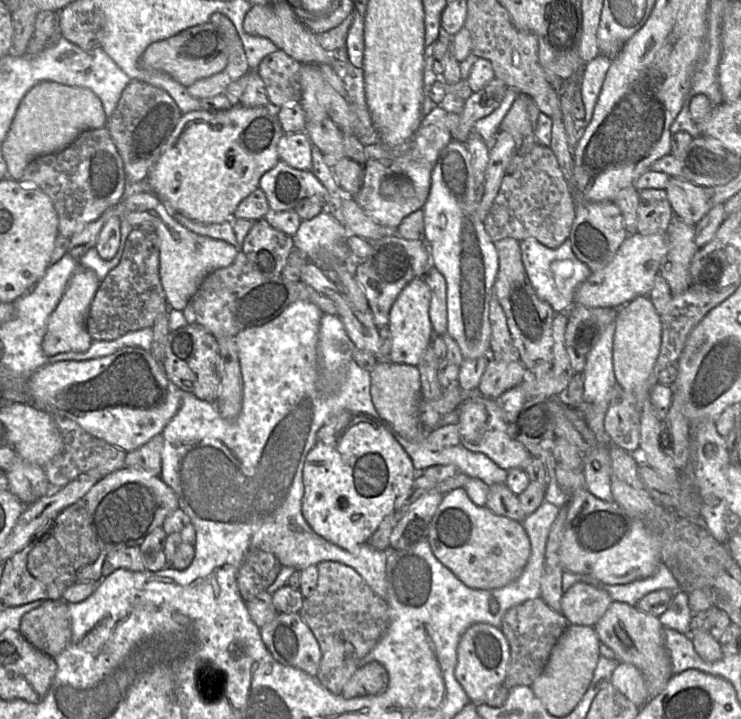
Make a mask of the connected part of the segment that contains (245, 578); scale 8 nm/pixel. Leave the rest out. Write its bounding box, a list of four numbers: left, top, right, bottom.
[237,550,282,602]

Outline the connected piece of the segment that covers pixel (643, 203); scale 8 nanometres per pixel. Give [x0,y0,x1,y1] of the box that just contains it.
[637,189,674,235]

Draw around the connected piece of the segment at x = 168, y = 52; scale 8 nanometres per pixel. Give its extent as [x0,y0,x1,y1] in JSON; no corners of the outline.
[139,21,227,87]

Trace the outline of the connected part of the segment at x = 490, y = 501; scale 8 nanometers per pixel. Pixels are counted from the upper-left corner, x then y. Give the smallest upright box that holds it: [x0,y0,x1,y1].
[486,483,527,522]

